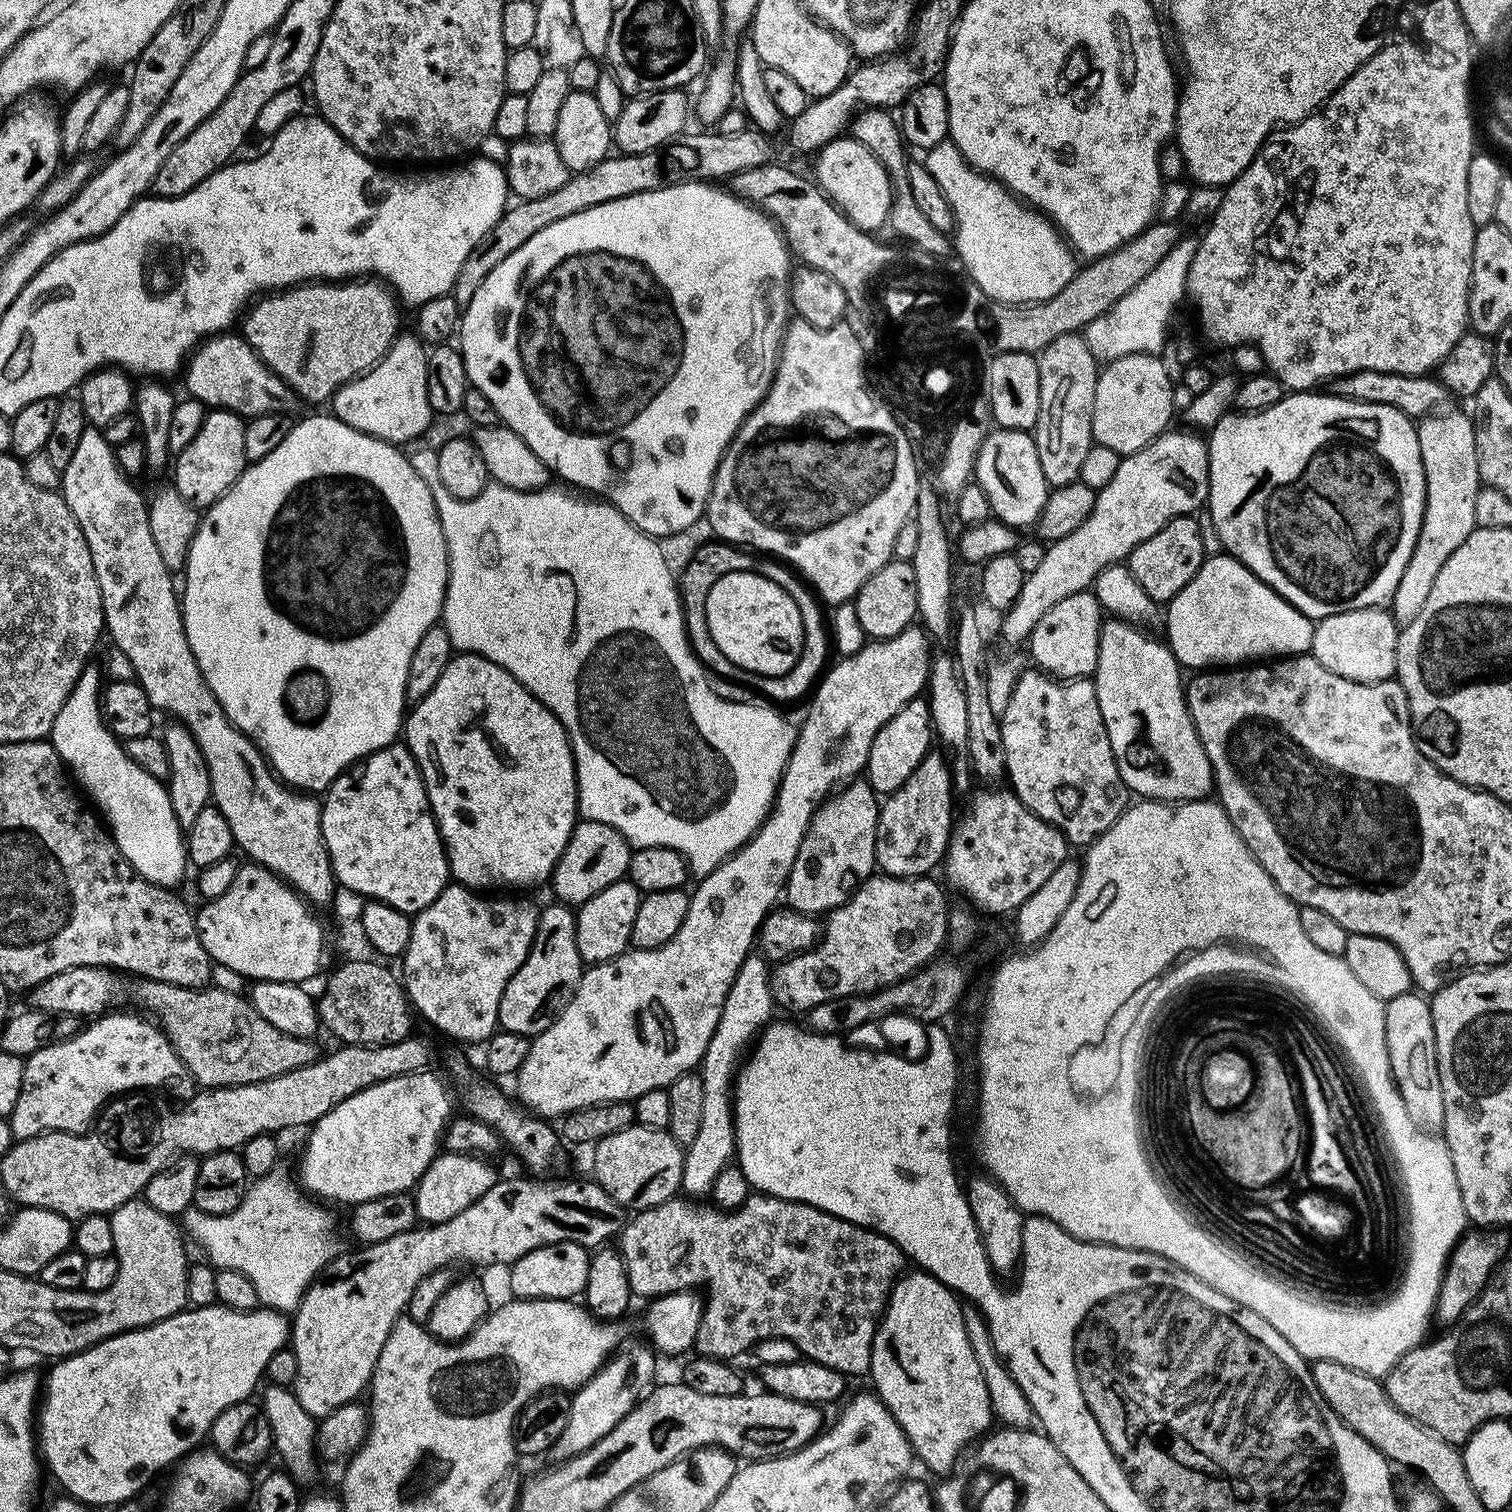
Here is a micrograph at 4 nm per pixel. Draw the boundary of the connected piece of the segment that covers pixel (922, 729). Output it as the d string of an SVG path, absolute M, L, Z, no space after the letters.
M927 699L911 700L898 714L878 730L874 742L870 746L870 758L866 769L866 779L872 785L873 792L889 794L896 792L912 773L934 744L934 729L932 715L928 709Z

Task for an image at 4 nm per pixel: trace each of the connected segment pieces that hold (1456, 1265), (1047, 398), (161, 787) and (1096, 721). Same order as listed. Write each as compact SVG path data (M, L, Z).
M1472 1230L1465 1231L1456 1241L1456 1247L1452 1249L1452 1255L1448 1257L1448 1264L1444 1267L1444 1276L1440 1280L1440 1289L1434 1315L1443 1326L1451 1326L1469 1306L1471 1306L1481 1290L1491 1280L1501 1260L1509 1255L1508 1232L1504 1230Z
M1079 331L1062 334L1038 353L1038 382L1042 390L1042 402L1034 439L1038 446L1038 458L1042 462L1042 474L1053 489L1079 481L1082 462L1092 449L1097 375L1096 356Z
M89 666L84 669L70 698L66 698L62 710L58 710L50 743L56 747L67 771L86 796L88 791L87 799L106 821L112 840L130 866L134 866L134 870L152 884L175 889L189 862L185 837L180 823L174 818L174 806L170 806L165 781L146 774L138 762L131 760L123 743L104 724L100 713L102 672L99 667L96 668Z
M1021 671L1018 682L1014 686L1014 694L1010 694L1010 702L1006 702L1006 710L1000 715L1002 742L1006 749L1006 762L1004 763L1006 780L1021 802L1035 816L1042 818L1047 824L1054 825L1068 839L1069 845L1081 844L1081 846L1087 846L1094 843L1102 834L1106 834L1106 830L1110 830L1110 826L1114 826L1114 822L1118 822L1118 818L1130 804L1128 787L1118 770L1118 762L1114 758L1114 750L1110 746L1110 734L1106 734L1106 722L1102 722L1102 710L1098 710L1096 685L1088 678L1073 678L1063 681L1049 676L1047 672L1031 671Z

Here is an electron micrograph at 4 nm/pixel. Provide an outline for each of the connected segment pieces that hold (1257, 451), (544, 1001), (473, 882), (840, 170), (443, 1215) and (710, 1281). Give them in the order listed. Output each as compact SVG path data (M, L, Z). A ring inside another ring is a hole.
M1288 394L1282 402L1278 402L1278 406L1270 406L1270 410L1261 412L1232 410L1210 429L1212 437L1209 435L1206 440L1208 445L1206 508L1214 518L1214 526L1218 530L1223 551L1241 560L1263 584L1269 584L1283 600L1292 603L1302 615L1313 622L1319 622L1327 616L1350 610L1379 608L1391 601L1394 590L1398 590L1398 582L1402 579L1402 570L1406 570L1406 562L1410 562L1410 554L1414 554L1414 546L1418 542L1418 534L1424 521L1426 482L1413 417L1402 414L1402 410L1394 406L1347 400L1331 394L1312 395L1316 394Z
M551 903L540 908L540 917L536 919L536 937L530 954L526 954L526 962L518 966L514 978L510 978L510 982L506 982L506 990L502 990L502 1002L498 1002L498 1018L499 1027L505 1032L522 1034L529 1038L543 1034L558 1018L558 1014L562 1014L570 998L574 998L578 990L578 982L585 974L586 965L584 959L578 954L576 941L576 913L569 905Z
M467 654L453 655L452 661L446 666L446 670L442 670L442 678L438 678L438 682L434 686L434 690L430 690L430 694L426 694L426 698L415 701L416 708L407 713L406 719L402 725L402 736L408 745L408 749L412 751L416 764L420 767L420 773L424 779L426 786L426 794L428 801L432 807L432 817L436 820L436 825L440 831L440 839L444 841L444 853L448 855L448 871L451 879L455 883L463 884L464 887L473 890L488 890L484 888L532 888L535 884L551 881L552 871L558 862L558 858L562 858L562 850L566 850L566 842L570 842L570 834L574 830L574 826L578 822L578 801L576 799L576 759L572 753L572 744L568 741L568 731L562 726L562 722L556 717L552 711L546 706L542 706L542 702L538 702L538 698L534 698L534 694L530 694L530 690L526 690L526 686L522 686L522 682L518 682L506 670L502 670L502 666L498 666L494 662L490 662L481 656L470 656Z
M851 138L831 140L815 153L814 160L814 180L820 191L843 212L851 224L867 233L879 233L879 228L887 225L892 209L892 187L882 162L862 142Z
M460 1152L437 1155L414 1189L417 1221L425 1225L441 1224L454 1218L454 1214L462 1214L466 1206L482 1198L482 1194L486 1194L486 1190L490 1190L490 1186L494 1186L498 1179L498 1173L488 1164L491 1163L487 1159L464 1156Z
M752 1194L749 1195L748 1201L742 1205L741 1208L735 1210L724 1211L715 1206L707 1206L708 1208L695 1208L693 1201L688 1198L683 1198L684 1200L680 1200L681 1198L673 1198L671 1200L667 1200L666 1202L662 1202L658 1206L654 1206L653 1208L647 1208L646 1210L642 1210L641 1212L636 1212L635 1215L625 1223L622 1231L619 1233L618 1241L620 1240L620 1244L618 1243L618 1251L622 1259L624 1260L624 1265L626 1266L626 1274L630 1278L630 1286L632 1287L633 1293L637 1297L640 1296L648 1296L647 1298L655 1298L657 1296L668 1296L672 1292L687 1292L689 1290L700 1290L700 1287L705 1284L708 1287L708 1292L710 1295L716 1299L716 1332L708 1332L705 1331L702 1336L702 1344L704 1340L704 1348L702 1348L703 1355L712 1356L715 1360L727 1360L731 1361L733 1359L732 1356L740 1356L744 1351L755 1349L756 1345L760 1343L761 1340L766 1339L789 1339L790 1342L797 1347L799 1355L801 1357L807 1358L809 1360L816 1360L822 1366L830 1366L834 1370L838 1370L844 1375L845 1378L852 1378L852 1376L860 1376L869 1371L872 1367L872 1347L874 1346L874 1338L876 1337L876 1328L880 1325L880 1317L884 1314L884 1306L888 1303L888 1294L891 1292L893 1286L895 1286L896 1281L900 1279L902 1273L905 1271L904 1264L906 1265L906 1257L904 1252L900 1247L894 1242L890 1242L890 1238L888 1236L883 1236L882 1234L878 1234L877 1232L873 1232L871 1228L863 1228L862 1226L858 1226L854 1222L846 1222L842 1218L838 1218L834 1214L830 1214L826 1210L818 1210L814 1206L810 1206L809 1204L803 1204L802 1202L798 1202L797 1200L783 1200L782 1198L778 1198L777 1196L766 1196L763 1194Z

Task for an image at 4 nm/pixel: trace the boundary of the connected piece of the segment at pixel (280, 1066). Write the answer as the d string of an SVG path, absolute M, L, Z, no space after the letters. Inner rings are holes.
M132 978L129 981L128 988L132 991L132 1000L137 1004L135 1007L145 1008L140 1010L158 1021L174 1046L178 1058L184 1063L187 1075L193 1076L198 1082L197 1085L205 1088L233 1088L254 1082L266 1082L266 1078L278 1078L278 1074L293 1072L302 1066L313 1064L318 1059L315 1039L284 1034L277 1026L272 1026L262 1018L247 995L227 992L215 986L183 988L143 978Z

